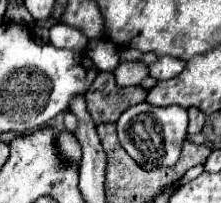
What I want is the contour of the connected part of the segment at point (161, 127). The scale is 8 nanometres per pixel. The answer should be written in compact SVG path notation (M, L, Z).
M138 103L132 105L132 109L126 109L122 117L118 119L118 139L120 145L126 149L126 153L144 169L158 169L174 165L180 159L182 143L186 139L188 131L188 111L178 105L168 107L154 107Z

